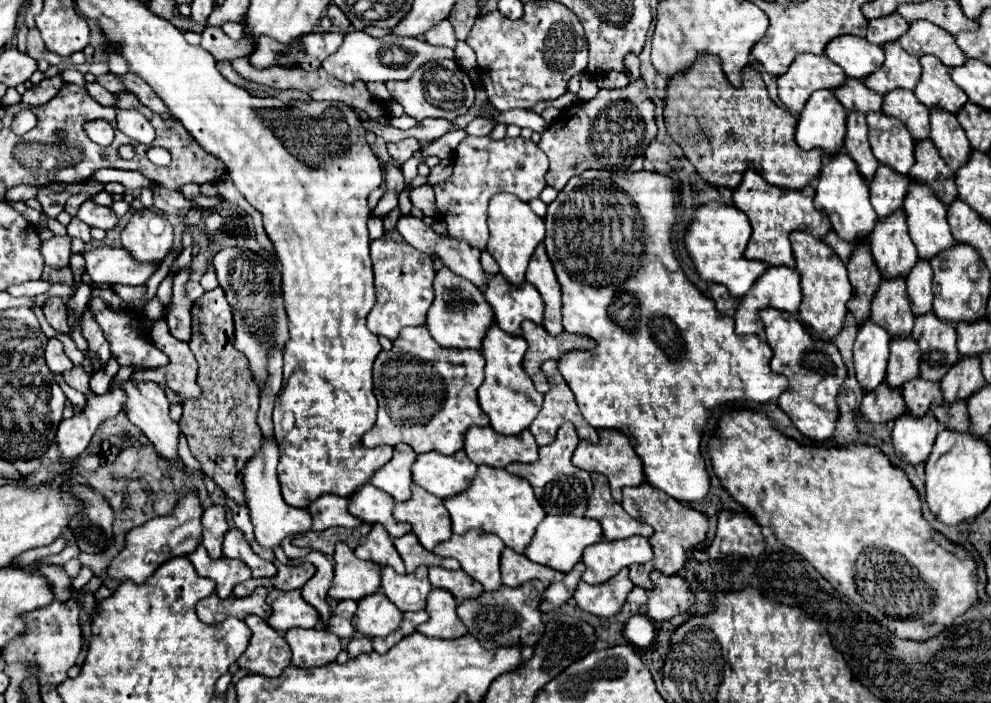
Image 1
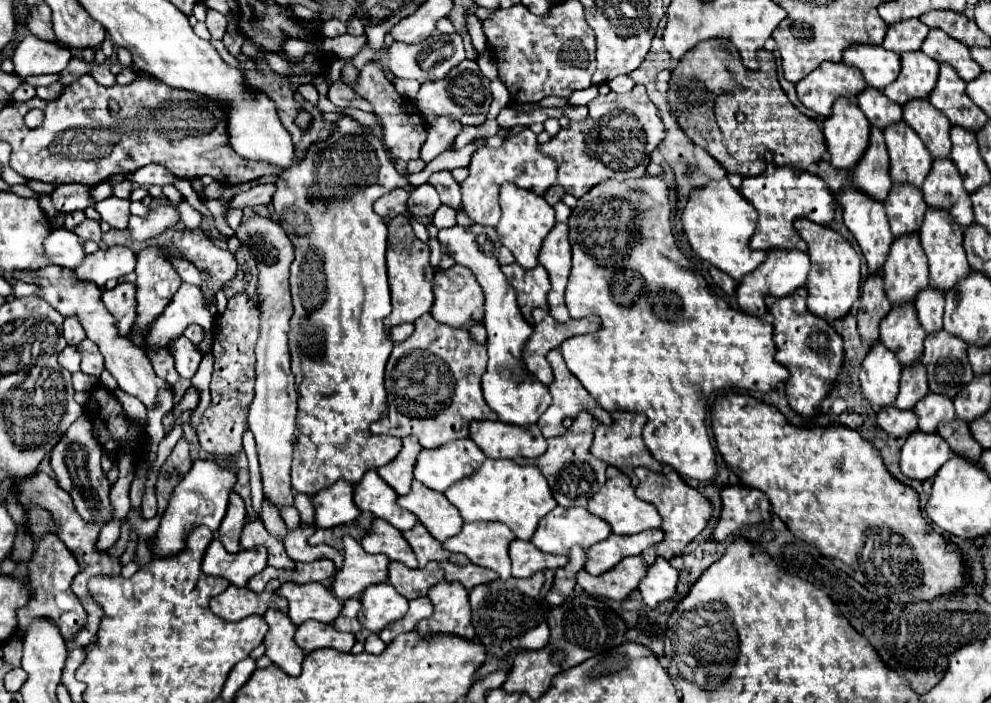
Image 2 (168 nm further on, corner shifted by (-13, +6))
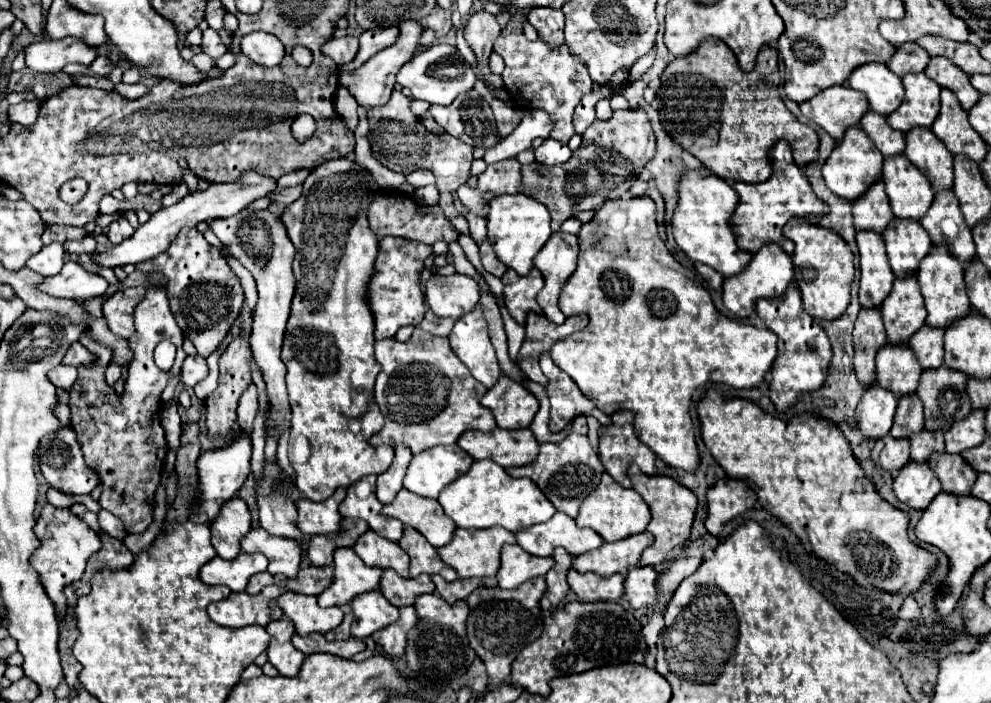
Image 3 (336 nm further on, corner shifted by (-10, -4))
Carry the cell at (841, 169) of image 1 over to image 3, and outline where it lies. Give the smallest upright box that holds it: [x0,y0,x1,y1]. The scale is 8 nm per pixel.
[856,232,894,308]

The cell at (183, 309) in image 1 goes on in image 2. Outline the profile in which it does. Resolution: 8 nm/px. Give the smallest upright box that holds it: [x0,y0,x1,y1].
[183,324,205,344]

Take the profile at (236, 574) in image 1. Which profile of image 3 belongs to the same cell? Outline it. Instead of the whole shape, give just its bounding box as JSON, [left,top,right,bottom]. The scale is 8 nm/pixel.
[200,554,268,592]

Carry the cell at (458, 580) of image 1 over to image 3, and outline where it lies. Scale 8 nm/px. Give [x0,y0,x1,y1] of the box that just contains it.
[432,576,496,602]

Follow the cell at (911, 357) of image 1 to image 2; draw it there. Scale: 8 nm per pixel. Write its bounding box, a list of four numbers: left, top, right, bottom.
[895,362,929,410]

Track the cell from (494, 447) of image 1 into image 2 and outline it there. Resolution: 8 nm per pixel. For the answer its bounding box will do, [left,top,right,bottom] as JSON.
[469,420,547,458]

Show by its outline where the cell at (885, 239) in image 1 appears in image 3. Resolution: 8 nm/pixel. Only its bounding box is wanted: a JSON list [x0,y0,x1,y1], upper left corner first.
[882,274,926,342]

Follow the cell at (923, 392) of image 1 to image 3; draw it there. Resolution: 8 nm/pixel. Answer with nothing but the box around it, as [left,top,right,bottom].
[910,430,944,462]

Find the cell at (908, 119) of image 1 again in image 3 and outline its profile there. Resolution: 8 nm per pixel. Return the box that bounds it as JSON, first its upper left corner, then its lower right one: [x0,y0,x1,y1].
[906,128,952,190]

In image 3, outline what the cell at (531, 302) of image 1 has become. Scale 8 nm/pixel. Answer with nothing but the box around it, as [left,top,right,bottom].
[502,268,544,326]

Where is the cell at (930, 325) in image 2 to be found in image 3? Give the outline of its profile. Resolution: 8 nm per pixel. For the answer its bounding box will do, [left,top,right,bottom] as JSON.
[908,324,944,368]

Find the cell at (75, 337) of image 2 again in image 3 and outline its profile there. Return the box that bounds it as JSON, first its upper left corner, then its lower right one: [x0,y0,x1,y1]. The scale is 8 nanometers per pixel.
[64,342,94,366]

